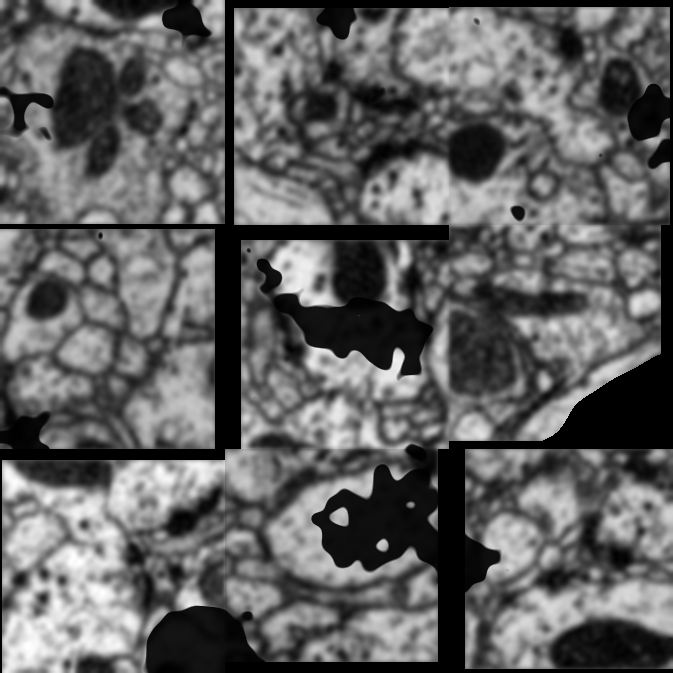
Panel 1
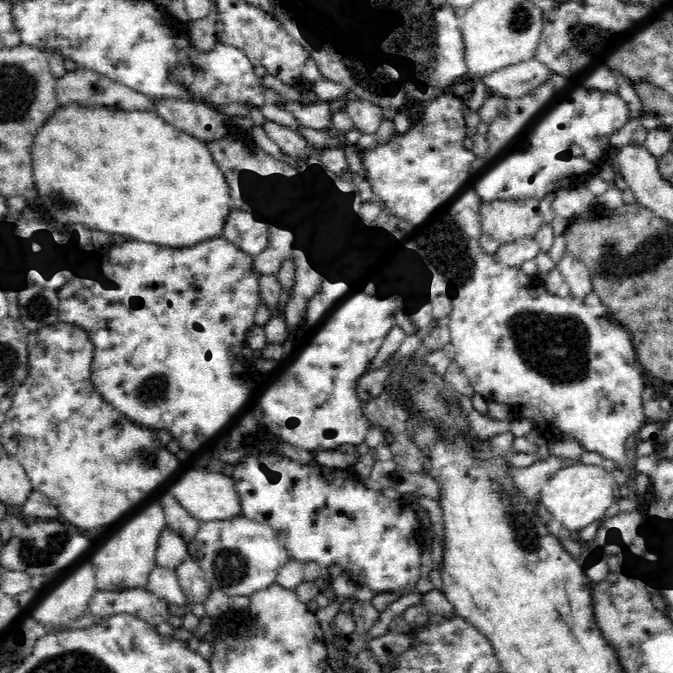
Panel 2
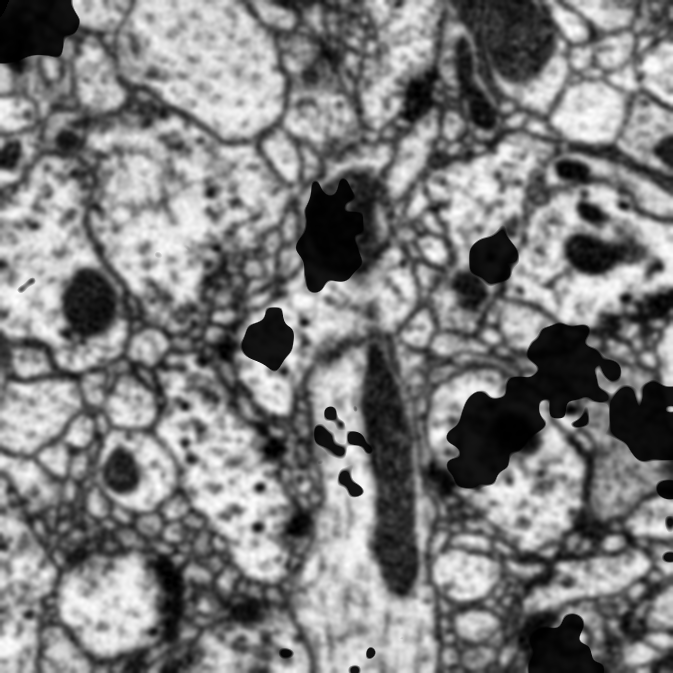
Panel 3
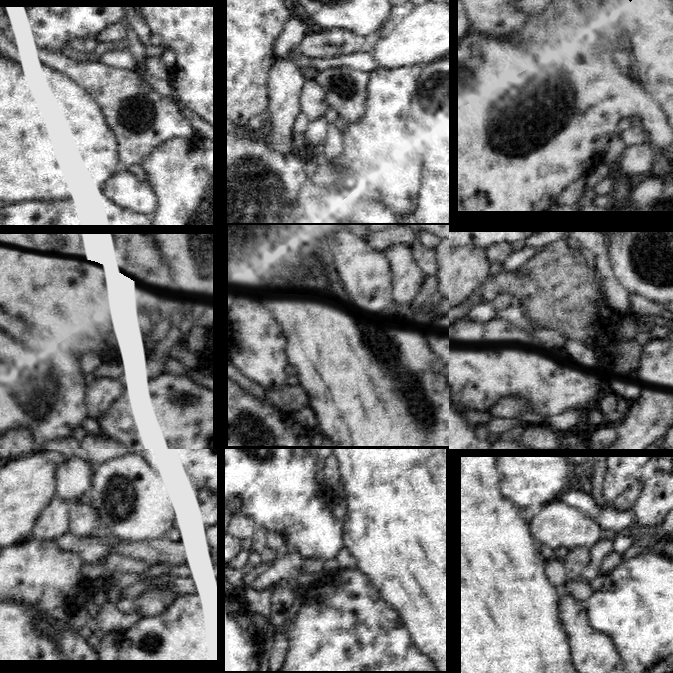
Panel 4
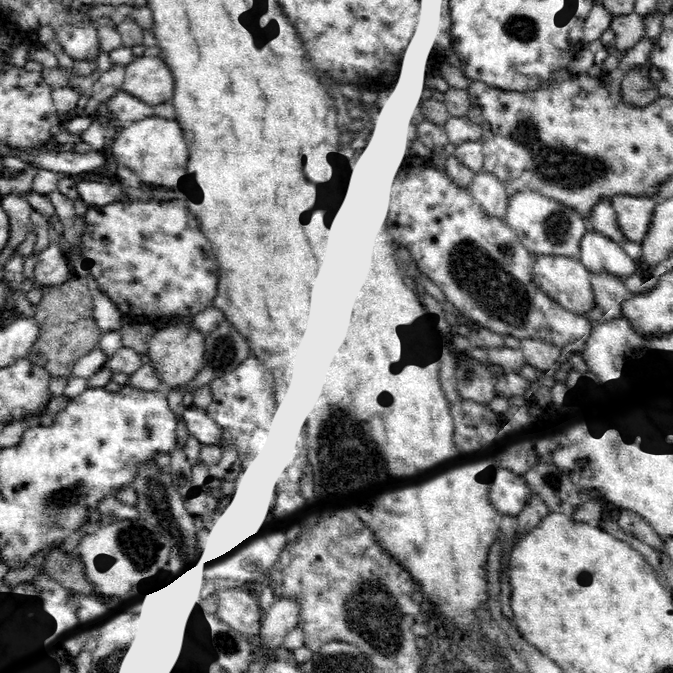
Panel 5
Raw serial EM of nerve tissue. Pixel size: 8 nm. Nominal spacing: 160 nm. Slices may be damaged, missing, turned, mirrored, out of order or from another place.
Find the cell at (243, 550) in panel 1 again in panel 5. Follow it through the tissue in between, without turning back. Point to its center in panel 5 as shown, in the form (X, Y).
(508, 492)

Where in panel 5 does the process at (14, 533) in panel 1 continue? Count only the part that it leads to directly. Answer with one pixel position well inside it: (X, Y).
(176, 351)

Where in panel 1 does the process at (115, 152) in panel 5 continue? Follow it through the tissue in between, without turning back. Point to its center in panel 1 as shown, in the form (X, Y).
(510, 541)

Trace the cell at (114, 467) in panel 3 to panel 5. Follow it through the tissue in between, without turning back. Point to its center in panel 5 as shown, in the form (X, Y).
(542, 223)

